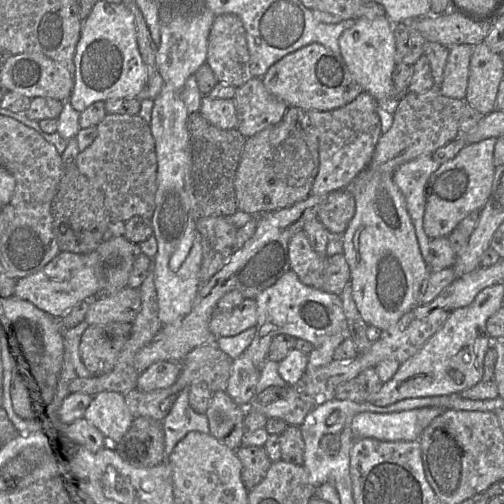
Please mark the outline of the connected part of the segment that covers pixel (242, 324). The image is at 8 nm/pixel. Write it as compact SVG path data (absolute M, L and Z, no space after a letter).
M244 299L231 311L215 311L209 322L209 330L213 338L230 337L255 327L256 323L257 303L255 299Z

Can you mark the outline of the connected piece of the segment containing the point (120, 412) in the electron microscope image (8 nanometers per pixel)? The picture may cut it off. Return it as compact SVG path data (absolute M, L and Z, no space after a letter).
M102 391L93 396L84 417L114 443L123 438L134 420L124 394L115 391Z

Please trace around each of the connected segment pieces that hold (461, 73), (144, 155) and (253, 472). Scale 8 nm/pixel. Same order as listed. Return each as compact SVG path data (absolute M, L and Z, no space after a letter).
M462 44L448 48L449 54L443 72L443 80L437 88L443 96L465 100L469 63L474 46Z
M107 113L96 127L97 136L95 140L77 155L76 166L78 170L103 193L111 214L125 222L136 215L151 219L155 209L157 190L157 157L150 124L138 114Z
M240 446L235 450L241 462L241 479L250 490L266 476L272 461L264 446Z

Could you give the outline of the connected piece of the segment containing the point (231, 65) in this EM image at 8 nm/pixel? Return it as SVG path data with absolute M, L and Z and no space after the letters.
M237 15L215 17L208 38L206 63L220 83L240 87L253 78L246 32Z

